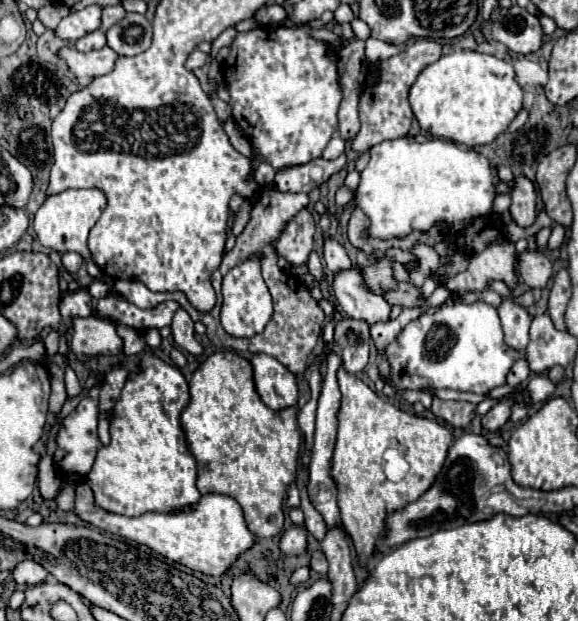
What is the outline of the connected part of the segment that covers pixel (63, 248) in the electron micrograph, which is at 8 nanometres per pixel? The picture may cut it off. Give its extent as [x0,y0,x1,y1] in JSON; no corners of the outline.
[33,187,107,278]

